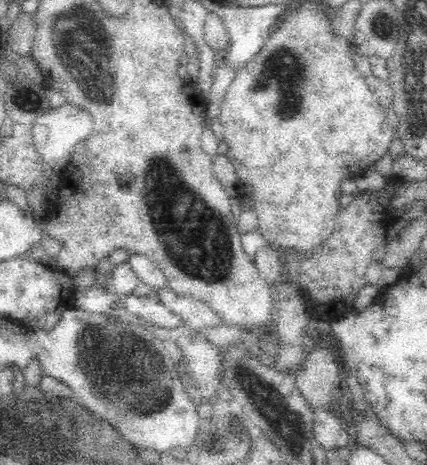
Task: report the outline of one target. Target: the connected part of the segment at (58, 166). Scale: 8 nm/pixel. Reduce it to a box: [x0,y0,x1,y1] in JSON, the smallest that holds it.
[30,104,89,175]

